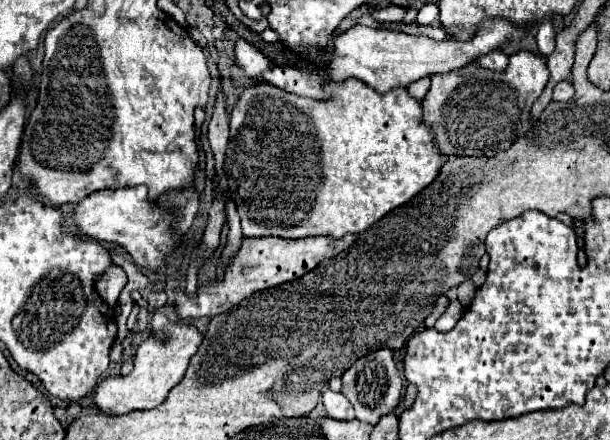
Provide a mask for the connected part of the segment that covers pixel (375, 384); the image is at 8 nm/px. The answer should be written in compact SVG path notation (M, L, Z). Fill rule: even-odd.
M389 348L375 350L363 358L359 358L343 376L343 388L341 392L347 396L347 400L353 404L357 420L367 422L367 424L377 424L381 416L393 414L393 410L399 406L401 400L401 390L403 390L403 380L401 374L395 366L393 352Z

